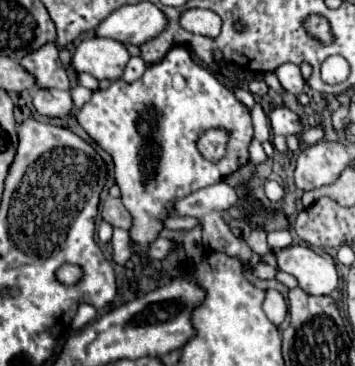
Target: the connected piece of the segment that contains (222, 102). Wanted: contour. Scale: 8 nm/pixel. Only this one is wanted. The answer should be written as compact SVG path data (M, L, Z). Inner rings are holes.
M174 47L172 51L168 51L168 55L160 63L148 65L144 75L134 83L116 79L108 89L94 91L90 101L84 103L84 107L78 111L76 121L90 135L90 139L112 157L114 181L120 187L120 201L134 217L130 237L132 237L132 241L140 243L142 247L148 245L150 241L154 241L158 237L158 231L164 229L162 219L168 217L168 209L174 201L202 189L202 187L224 181L238 167L246 165L248 163L248 145L252 141L250 111L236 99L232 89L224 87L208 69L194 63L190 57L190 51L186 47ZM174 75L182 75L184 83L176 87ZM210 127L224 127L224 129L232 131L232 137L228 143L228 155L224 159L220 159L218 163L210 163L196 149L198 135Z

